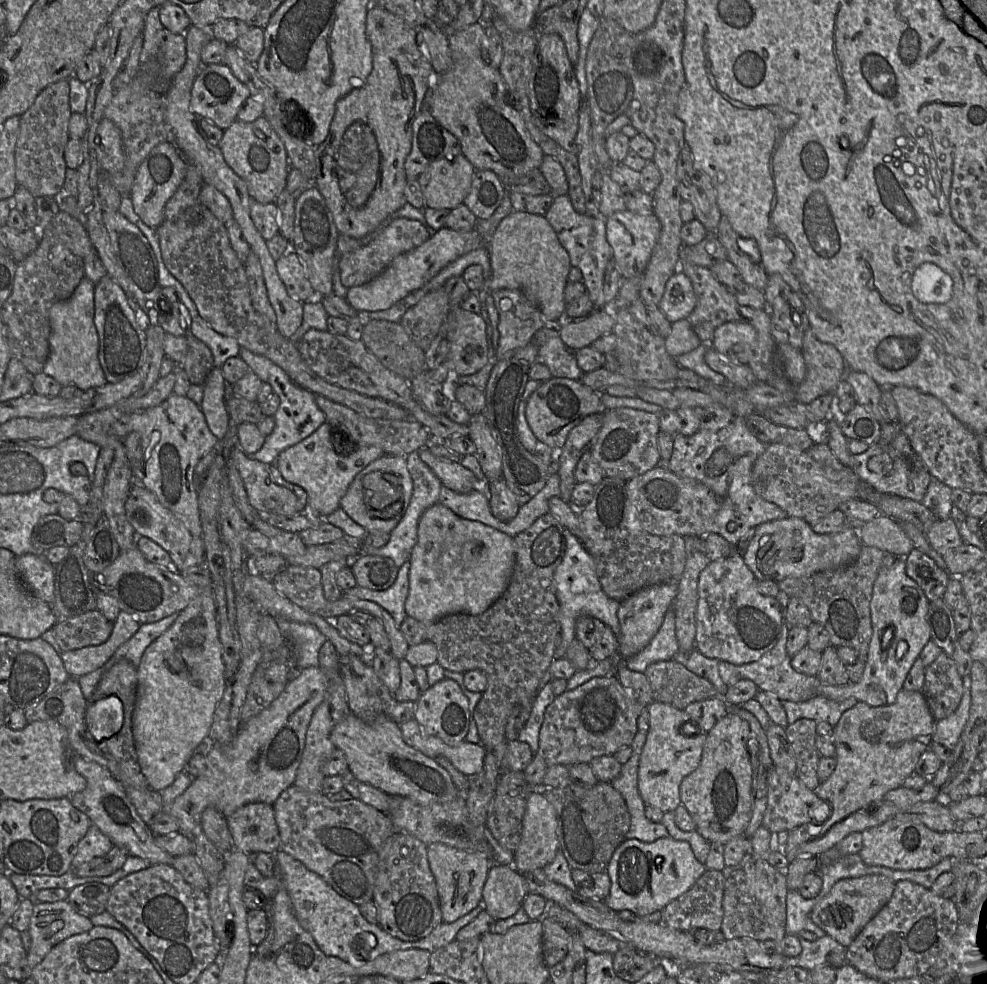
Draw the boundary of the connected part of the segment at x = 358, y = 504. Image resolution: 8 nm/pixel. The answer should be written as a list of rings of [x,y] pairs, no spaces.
[[[384,454],[360,471],[340,501],[342,508],[367,532],[391,533],[403,518],[409,506],[413,481],[407,468],[407,456]]]

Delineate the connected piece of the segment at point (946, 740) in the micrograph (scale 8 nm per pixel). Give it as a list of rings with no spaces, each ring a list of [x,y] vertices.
[[[964,675],[963,695],[957,709],[947,718],[935,720],[932,742],[936,742],[953,750],[969,718],[971,706],[971,677]]]

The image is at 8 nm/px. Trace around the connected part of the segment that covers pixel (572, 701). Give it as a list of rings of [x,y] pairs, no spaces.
[[[615,675],[593,677],[575,689],[556,696],[544,713],[539,732],[539,748],[523,772],[527,784],[533,790],[541,790],[543,777],[553,765],[590,764],[594,758],[613,756],[623,747],[631,748],[631,743],[638,731],[637,719],[643,709],[644,705],[622,687]]]

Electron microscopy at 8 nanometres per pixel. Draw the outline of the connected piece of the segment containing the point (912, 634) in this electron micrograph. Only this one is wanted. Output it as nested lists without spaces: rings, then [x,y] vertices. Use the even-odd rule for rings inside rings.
[[[897,557],[890,567],[879,572],[874,582],[870,602],[873,634],[861,680],[841,686],[830,686],[821,682],[815,696],[821,695],[837,702],[854,698],[870,706],[885,706],[893,704],[898,692],[904,689],[903,685],[911,667],[924,646],[931,640],[926,620],[930,600],[918,584],[906,574],[905,560],[906,557]],[[887,627],[891,627],[892,632],[882,643],[881,638]]]

